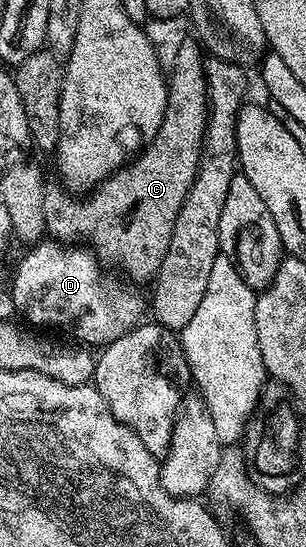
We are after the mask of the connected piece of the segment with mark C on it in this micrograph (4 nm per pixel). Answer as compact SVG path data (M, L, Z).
M188 36L173 56L167 78L167 107L161 128L150 135L143 149L122 170L116 170L105 181L78 202L76 195L62 185L44 185L41 208L45 208L47 234L56 242L86 244L104 263L112 262L128 274L130 281L150 283L169 252L169 240L173 240L173 224L177 224L177 212L193 188L197 176L197 164L201 160L201 148L207 128L207 81L205 80L205 50L194 37Z

